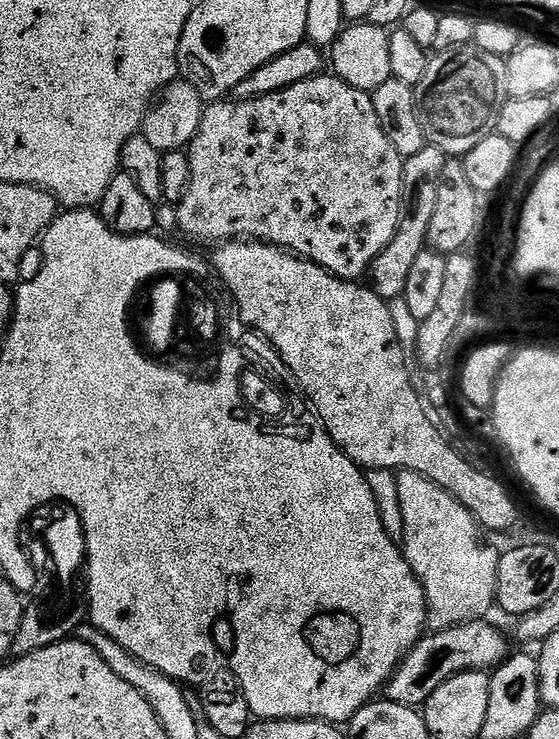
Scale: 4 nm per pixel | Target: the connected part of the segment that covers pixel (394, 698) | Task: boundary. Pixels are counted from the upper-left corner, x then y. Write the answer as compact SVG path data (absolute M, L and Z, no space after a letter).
M483 619L472 620L469 624L459 624L454 628L446 628L442 632L425 635L408 656L398 665L396 672L386 685L386 699L391 704L419 709L450 677L460 672L492 670L503 664L510 655L510 649L504 645L504 636L492 624L484 624Z

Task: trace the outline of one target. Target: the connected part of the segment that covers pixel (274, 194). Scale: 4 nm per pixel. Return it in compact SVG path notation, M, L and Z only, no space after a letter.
M321 74L298 82L286 90L278 90L274 94L266 94L253 100L232 100L231 102L212 102L205 107L204 116L200 119L198 134L186 149L190 162L190 186L186 190L186 198L175 205L176 224L188 236L201 240L204 244L219 245L221 242L234 240L250 240L262 244L272 244L300 257L322 266L327 272L339 280L353 282L361 279L360 275L371 269L374 258L390 246L390 238L400 225L402 215L402 197L404 194L404 161L405 157L390 146L390 138L386 138L386 130L382 130L382 122L378 122L378 113L374 111L374 102L369 93L350 86L335 74Z

